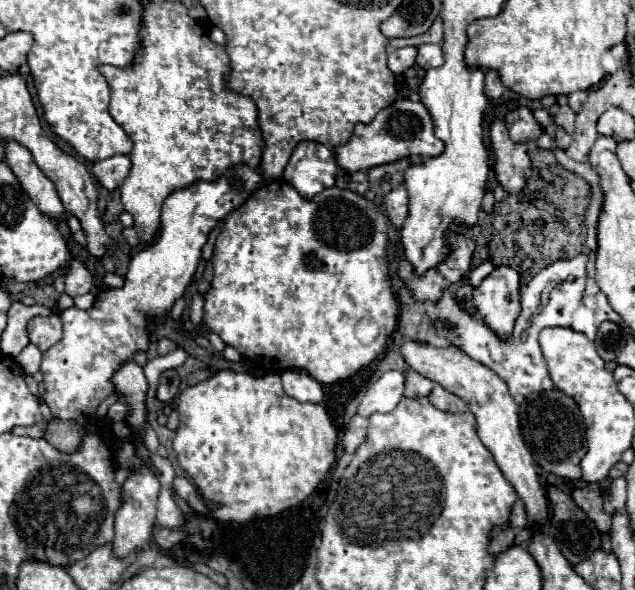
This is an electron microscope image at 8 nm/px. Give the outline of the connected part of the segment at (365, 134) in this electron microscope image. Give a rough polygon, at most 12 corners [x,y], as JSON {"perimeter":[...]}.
{"perimeter":[[394,100],[336,146],[356,172],[410,154],[436,156],[424,104]]}

